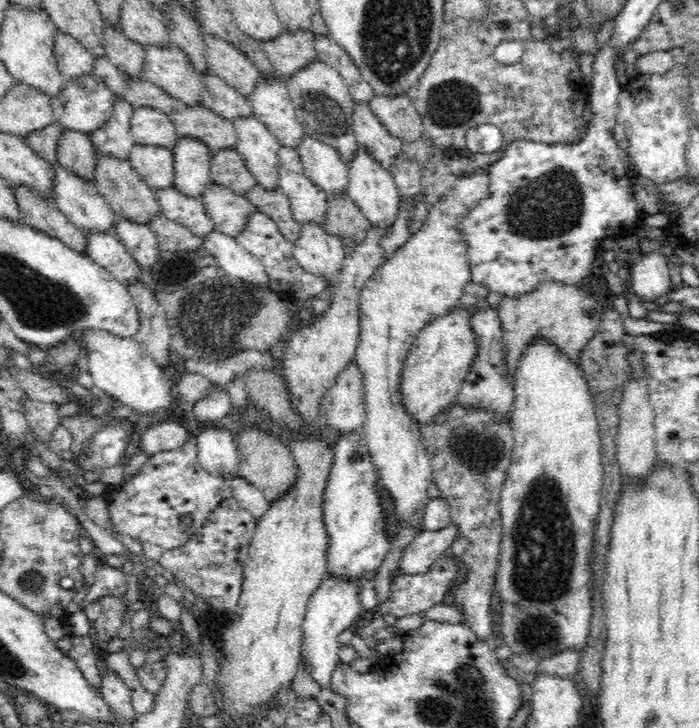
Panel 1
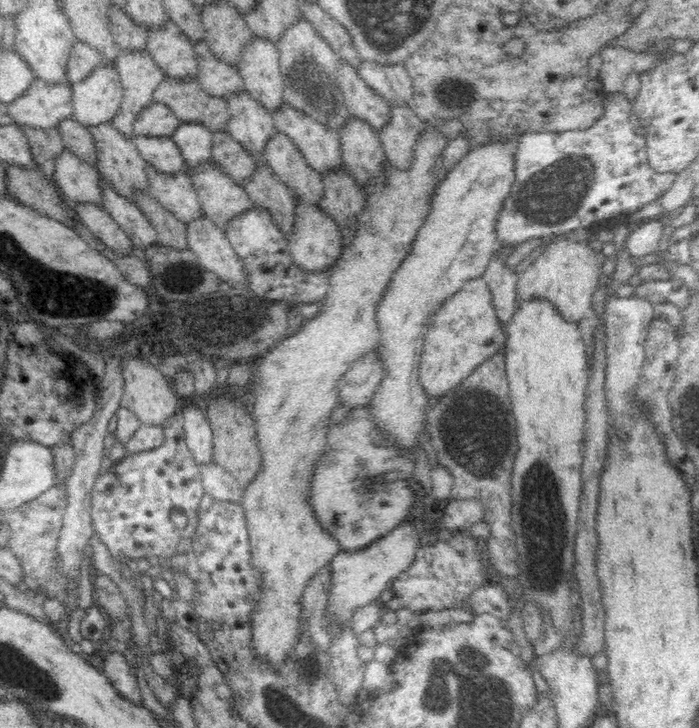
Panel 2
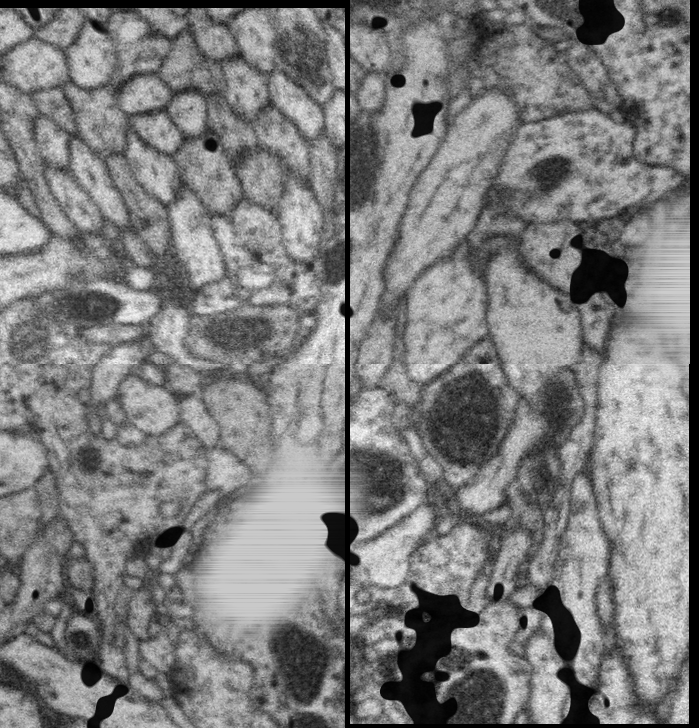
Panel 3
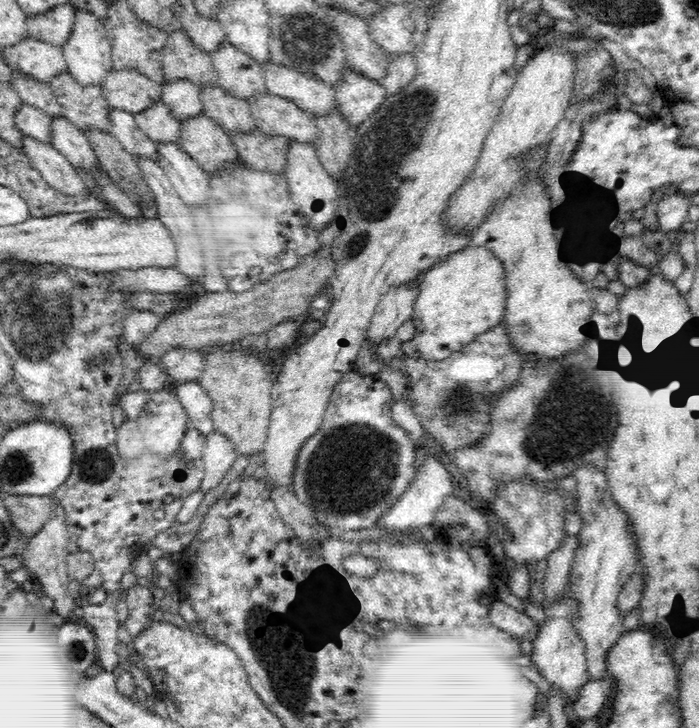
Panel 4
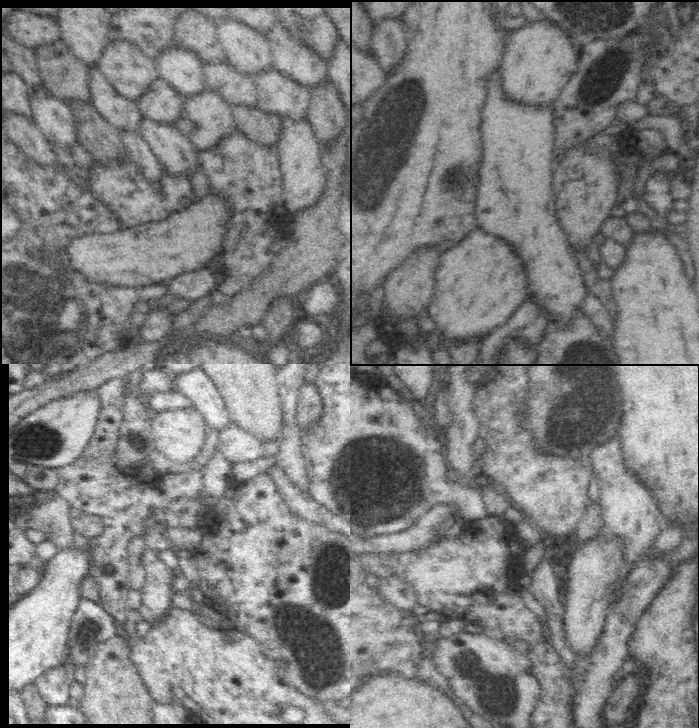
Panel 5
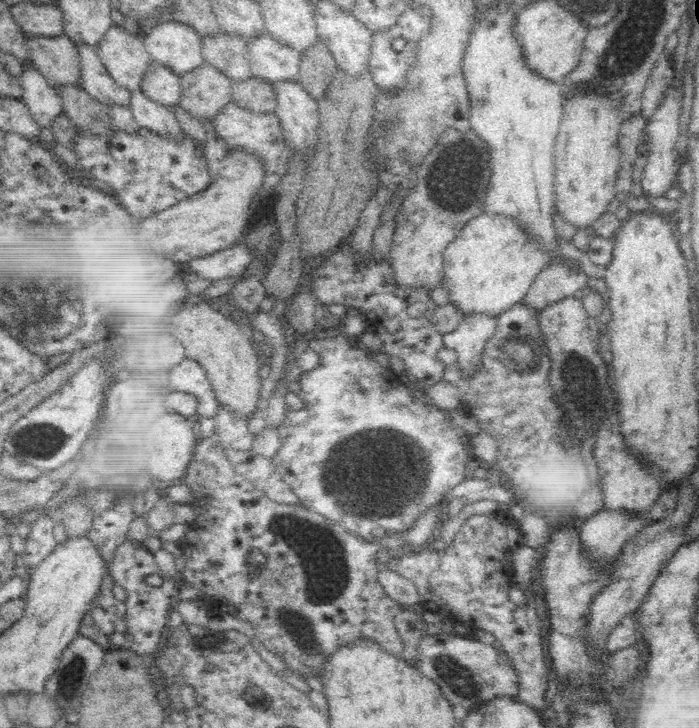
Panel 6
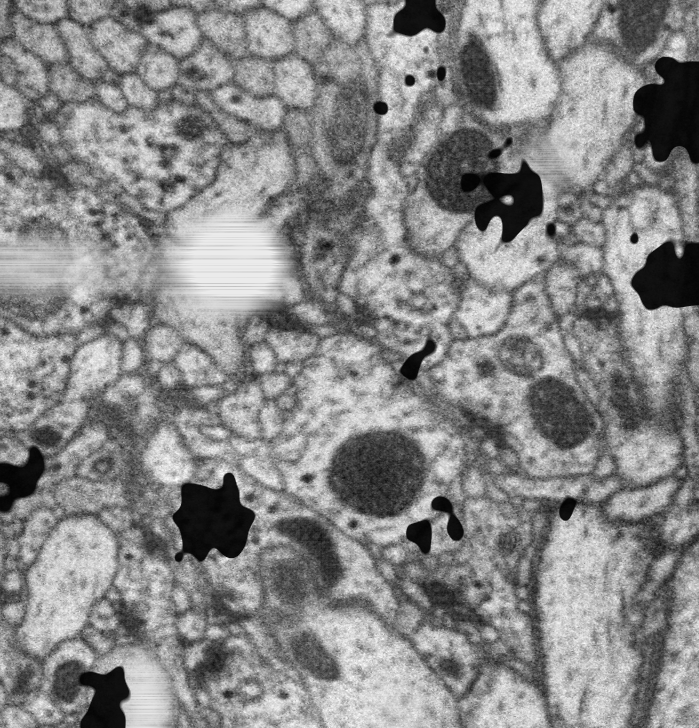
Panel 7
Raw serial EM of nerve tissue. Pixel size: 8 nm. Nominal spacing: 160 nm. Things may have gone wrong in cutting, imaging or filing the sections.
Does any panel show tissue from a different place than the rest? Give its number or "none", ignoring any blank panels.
none

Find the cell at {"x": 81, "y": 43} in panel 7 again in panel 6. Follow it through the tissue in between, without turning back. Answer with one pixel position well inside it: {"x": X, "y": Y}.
{"x": 96, "y": 80}

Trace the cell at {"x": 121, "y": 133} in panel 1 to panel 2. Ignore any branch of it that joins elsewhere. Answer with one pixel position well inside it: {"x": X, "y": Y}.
{"x": 140, "y": 76}

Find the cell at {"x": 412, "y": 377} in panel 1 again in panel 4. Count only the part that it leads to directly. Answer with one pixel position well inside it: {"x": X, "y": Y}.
{"x": 458, "y": 301}

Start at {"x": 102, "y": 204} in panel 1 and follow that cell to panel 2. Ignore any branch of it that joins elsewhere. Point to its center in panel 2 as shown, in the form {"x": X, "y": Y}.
{"x": 80, "y": 181}

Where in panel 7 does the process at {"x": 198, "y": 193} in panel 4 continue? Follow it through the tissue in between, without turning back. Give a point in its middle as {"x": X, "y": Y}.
{"x": 138, "y": 94}

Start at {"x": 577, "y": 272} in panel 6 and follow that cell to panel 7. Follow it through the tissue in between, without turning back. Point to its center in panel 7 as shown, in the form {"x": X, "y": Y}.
{"x": 588, "y": 258}

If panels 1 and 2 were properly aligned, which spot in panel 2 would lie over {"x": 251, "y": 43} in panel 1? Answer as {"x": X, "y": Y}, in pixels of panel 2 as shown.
{"x": 245, "y": 32}

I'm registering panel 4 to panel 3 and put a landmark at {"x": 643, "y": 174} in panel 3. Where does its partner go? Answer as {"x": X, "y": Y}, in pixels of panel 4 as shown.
{"x": 672, "y": 170}

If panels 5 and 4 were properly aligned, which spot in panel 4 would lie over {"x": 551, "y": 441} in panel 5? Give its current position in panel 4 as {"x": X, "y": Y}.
{"x": 539, "y": 440}

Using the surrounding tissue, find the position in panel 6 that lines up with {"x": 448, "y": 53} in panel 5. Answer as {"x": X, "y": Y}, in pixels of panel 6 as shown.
{"x": 442, "y": 49}

